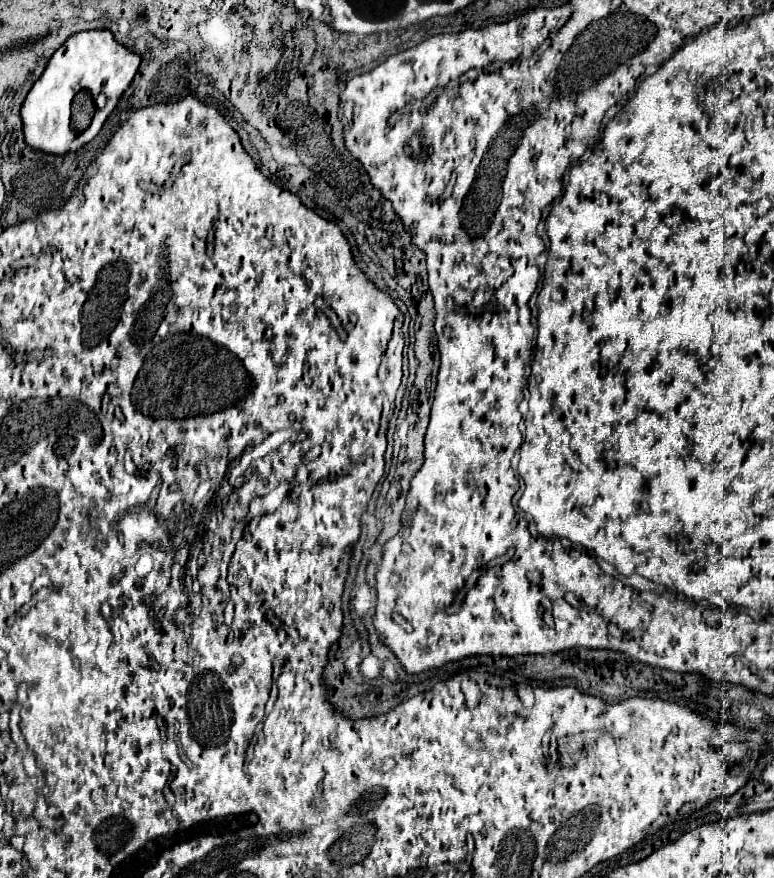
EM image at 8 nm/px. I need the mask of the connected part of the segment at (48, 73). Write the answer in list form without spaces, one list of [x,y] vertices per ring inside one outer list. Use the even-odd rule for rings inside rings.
[[[106,28],[102,30],[86,30],[86,32],[78,32],[78,34],[72,34],[54,54],[52,58],[48,60],[42,76],[34,82],[32,90],[28,92],[24,104],[22,104],[22,124],[24,124],[24,138],[28,142],[28,146],[36,148],[36,150],[42,150],[42,152],[48,152],[48,154],[66,154],[66,152],[72,152],[72,150],[78,150],[80,146],[88,144],[102,128],[104,120],[108,118],[108,114],[116,108],[120,96],[124,94],[124,90],[130,86],[132,78],[136,76],[138,72],[138,64],[140,64],[140,56],[132,50],[128,50],[126,46],[122,46],[120,42],[116,42],[114,34]],[[80,90],[90,90],[94,102],[96,104],[96,112],[94,112],[94,118],[90,122],[90,126],[82,132],[82,134],[76,134],[70,126],[70,104],[72,104],[72,98],[76,92]],[[106,98],[104,104],[100,104],[100,100]]]

